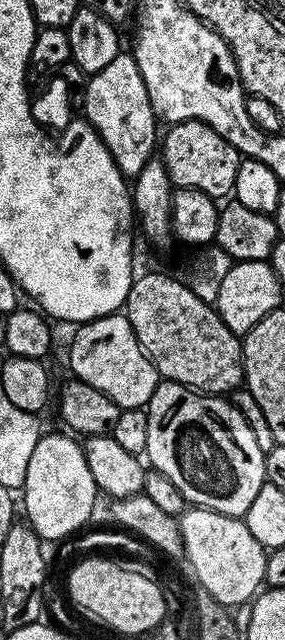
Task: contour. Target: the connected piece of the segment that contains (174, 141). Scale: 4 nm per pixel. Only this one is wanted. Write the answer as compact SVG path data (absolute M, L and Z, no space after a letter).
M200 120L177 122L166 130L168 132L161 136L161 159L175 188L201 190L201 194L216 198L230 197L234 193L241 157L217 130Z

